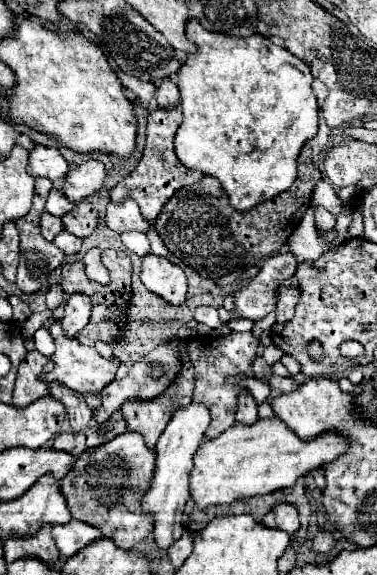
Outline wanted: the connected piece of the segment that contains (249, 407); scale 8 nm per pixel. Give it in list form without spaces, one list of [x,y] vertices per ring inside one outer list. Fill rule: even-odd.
[[[242,392],[238,398],[238,410],[236,410],[236,422],[250,426],[258,420],[258,412],[256,412],[256,402],[250,396],[250,392]]]

